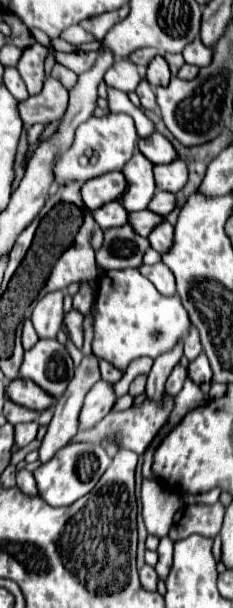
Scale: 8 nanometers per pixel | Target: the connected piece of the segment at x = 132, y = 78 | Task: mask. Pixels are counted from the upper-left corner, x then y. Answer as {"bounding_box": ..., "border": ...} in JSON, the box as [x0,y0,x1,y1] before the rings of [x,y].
{"bounding_box":[105,60,141,92],"border":[[[117,60],[107,72],[105,72],[105,82],[107,86],[121,90],[121,92],[133,92],[139,84],[141,76],[137,72],[137,66],[129,60]]]}

